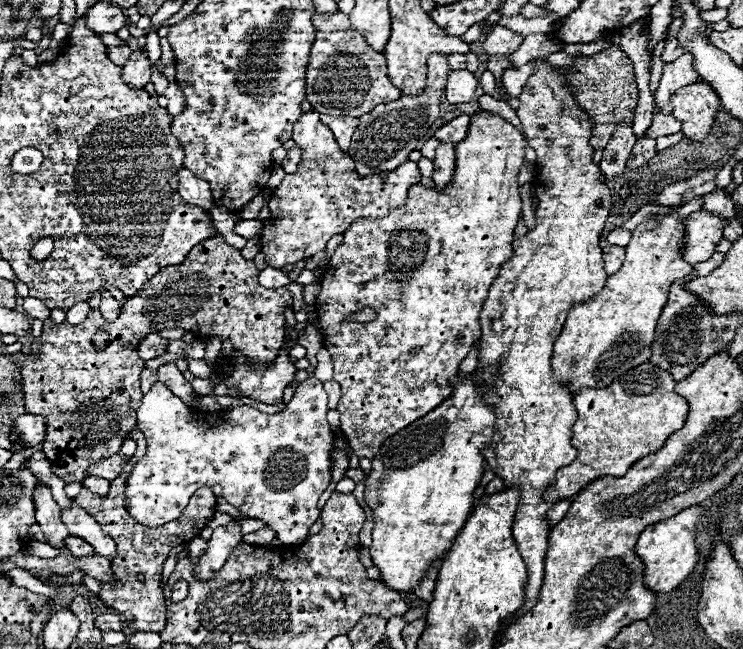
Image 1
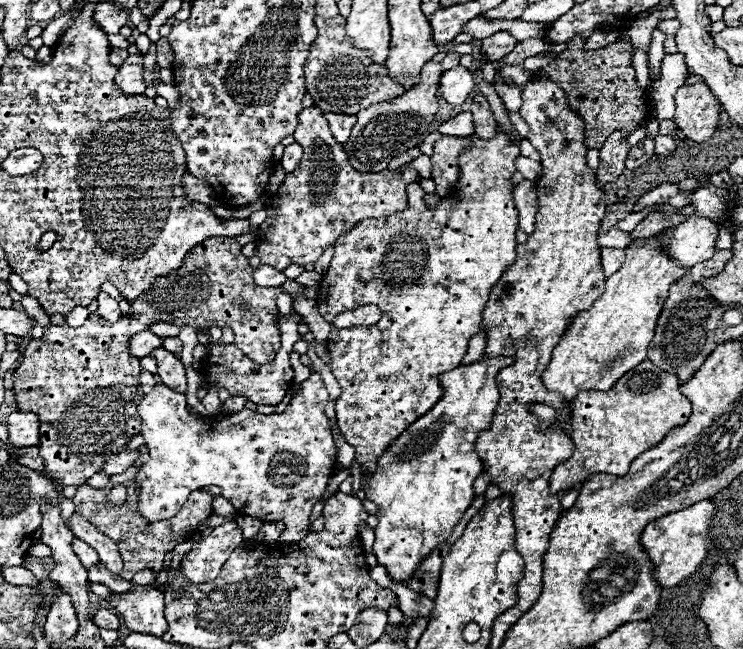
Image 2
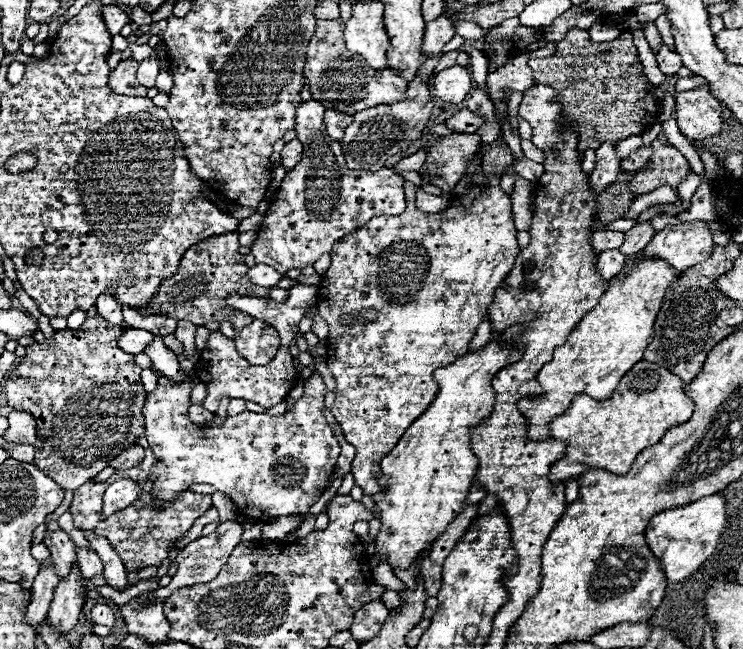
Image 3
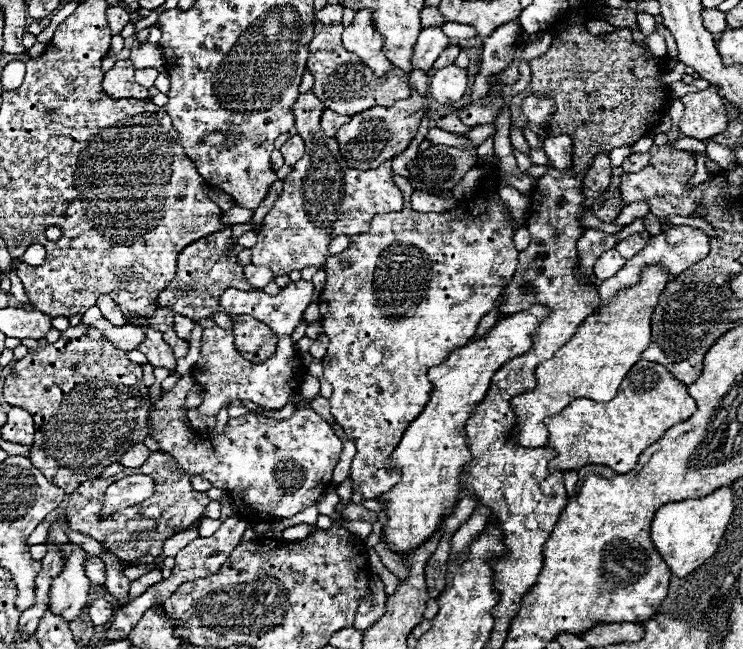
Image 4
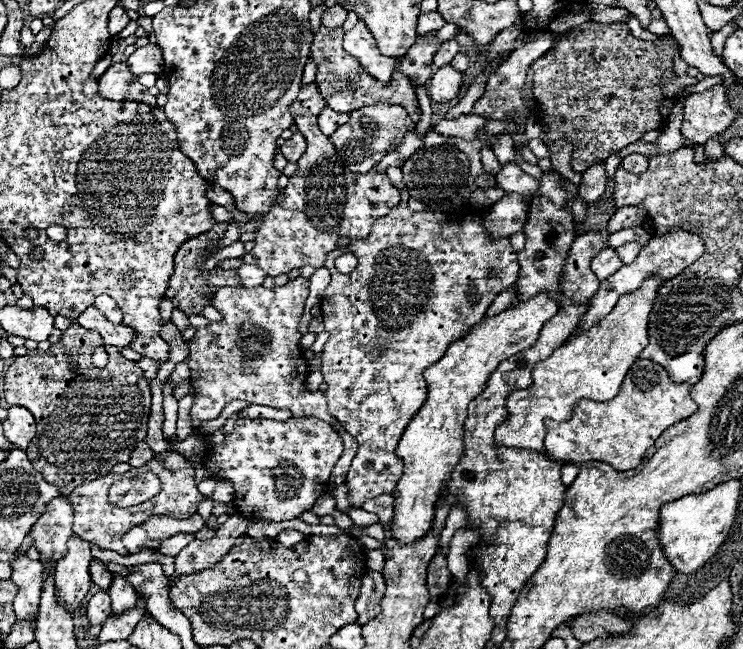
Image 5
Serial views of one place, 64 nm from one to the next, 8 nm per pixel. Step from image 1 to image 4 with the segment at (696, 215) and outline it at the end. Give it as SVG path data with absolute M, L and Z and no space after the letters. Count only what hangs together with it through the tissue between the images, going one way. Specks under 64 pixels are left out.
M668 226L662 234L658 236L652 236L646 244L646 248L642 248L642 252L638 252L638 256L630 258L622 272L618 272L618 276L612 276L610 280L604 280L600 282L600 300L602 304L610 300L610 296L614 296L614 292L618 292L620 288L628 288L628 286L634 286L640 278L640 272L644 266L650 266L650 264L660 264L664 266L668 272L672 272L672 276L678 276L682 274L686 268L690 268L692 264L700 262L706 258L706 254L710 252L710 236L700 230L700 228L692 228L692 226Z

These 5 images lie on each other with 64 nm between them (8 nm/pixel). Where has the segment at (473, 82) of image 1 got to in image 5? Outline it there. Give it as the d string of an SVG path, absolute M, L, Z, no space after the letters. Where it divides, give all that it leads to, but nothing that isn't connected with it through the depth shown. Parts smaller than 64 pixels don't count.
M442 66L442 68L438 68L432 74L430 86L428 86L428 94L438 104L450 102L450 100L454 100L460 94L462 82L464 82L464 74L462 72L458 72L452 66Z

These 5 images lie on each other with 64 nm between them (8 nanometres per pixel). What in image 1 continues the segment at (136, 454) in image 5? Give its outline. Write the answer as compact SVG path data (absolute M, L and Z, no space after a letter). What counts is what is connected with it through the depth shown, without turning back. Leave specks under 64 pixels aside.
M114 454L110 458L98 460L96 464L90 464L90 468L86 470L86 476L100 476L100 478L106 478L106 480L114 480L122 472L124 464L126 462L118 454Z

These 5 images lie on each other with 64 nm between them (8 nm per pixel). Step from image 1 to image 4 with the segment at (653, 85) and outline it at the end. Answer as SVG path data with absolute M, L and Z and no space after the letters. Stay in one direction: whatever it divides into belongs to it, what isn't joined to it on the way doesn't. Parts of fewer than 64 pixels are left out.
M638 12L638 24L640 24L640 30L642 30L644 36L650 36L650 32L652 32L652 34L656 32L654 16L650 16L650 14L642 14L642 12Z

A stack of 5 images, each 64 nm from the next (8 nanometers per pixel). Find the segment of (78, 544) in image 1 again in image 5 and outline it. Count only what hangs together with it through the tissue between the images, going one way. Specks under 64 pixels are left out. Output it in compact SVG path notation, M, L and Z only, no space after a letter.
M100 560L90 562L90 576L92 576L92 582L96 586L100 586L102 590L106 590L110 586L110 582L112 582L112 574L108 572L106 564L100 562Z

